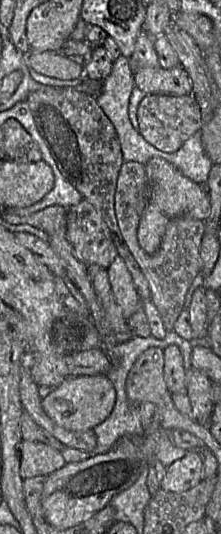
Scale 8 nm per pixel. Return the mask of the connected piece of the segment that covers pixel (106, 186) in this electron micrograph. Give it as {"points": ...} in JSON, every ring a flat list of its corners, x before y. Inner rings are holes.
{"points":[[47,87,43,88,43,90,30,93,24,101,28,105,28,110,32,118,33,130,31,136,38,144,42,144,43,142,46,145,59,171,80,192,83,198,87,199,100,213,109,228,113,242,117,248,118,256,125,261,137,292,143,301,145,298,150,298,149,283,121,236,115,213,117,180,121,166,125,161,116,130,110,119,97,104,96,97,73,87]]}

